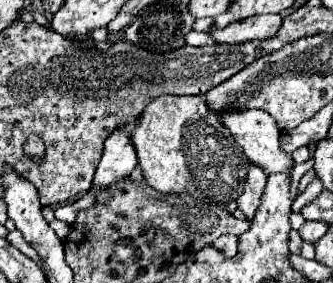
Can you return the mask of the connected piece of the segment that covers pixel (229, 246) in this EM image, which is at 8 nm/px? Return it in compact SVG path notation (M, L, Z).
M224 235L224 237L218 237L214 241L214 247L216 249L222 249L226 255L236 255L238 253L238 239L234 239L232 235Z

